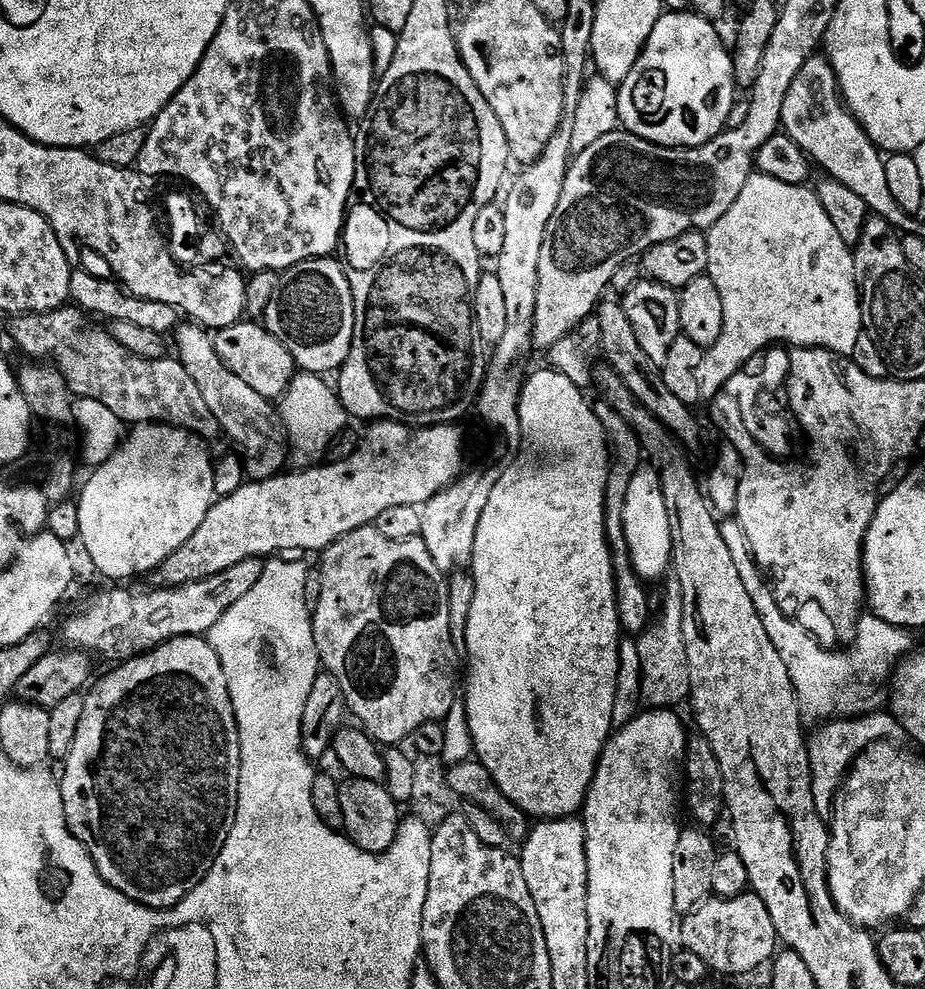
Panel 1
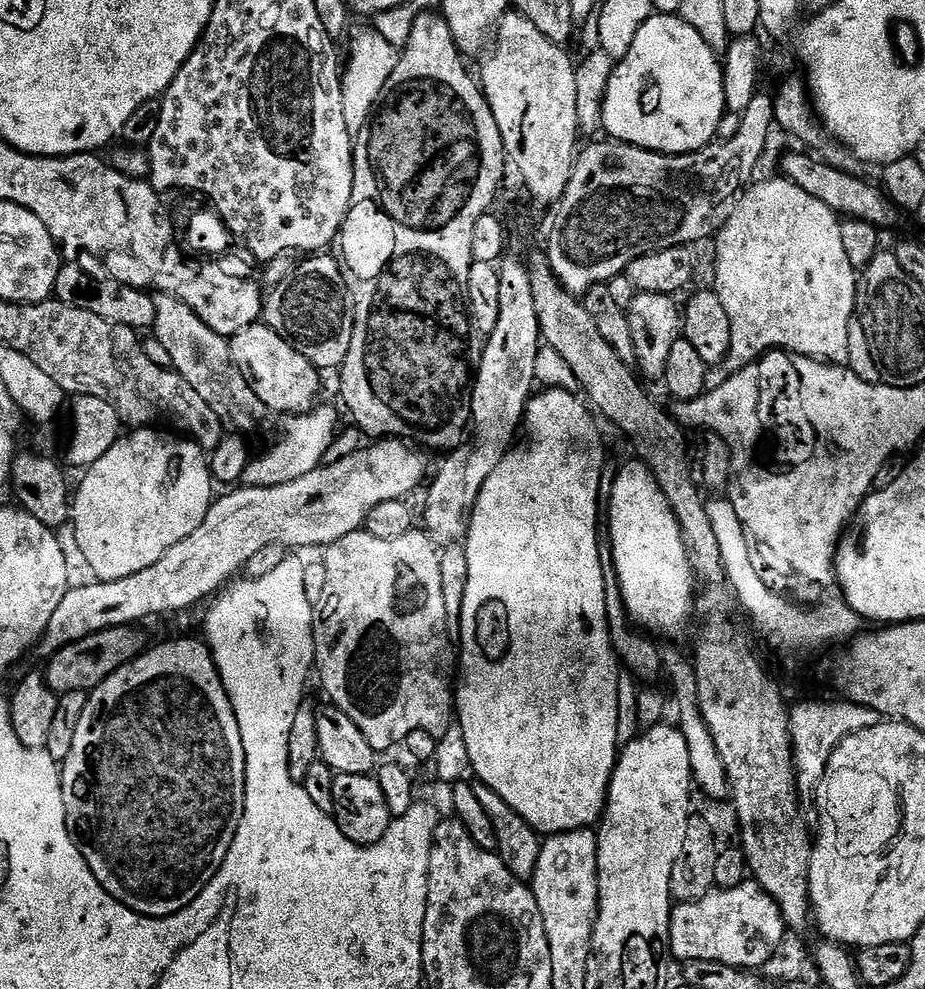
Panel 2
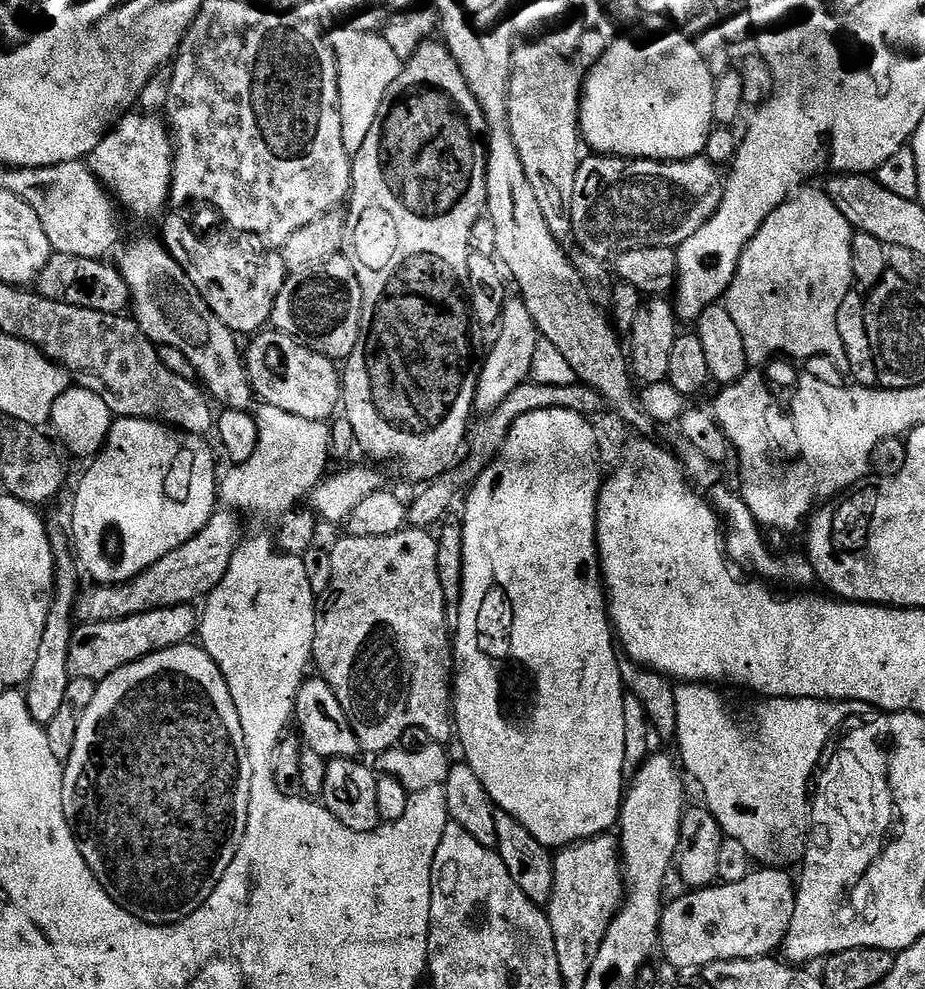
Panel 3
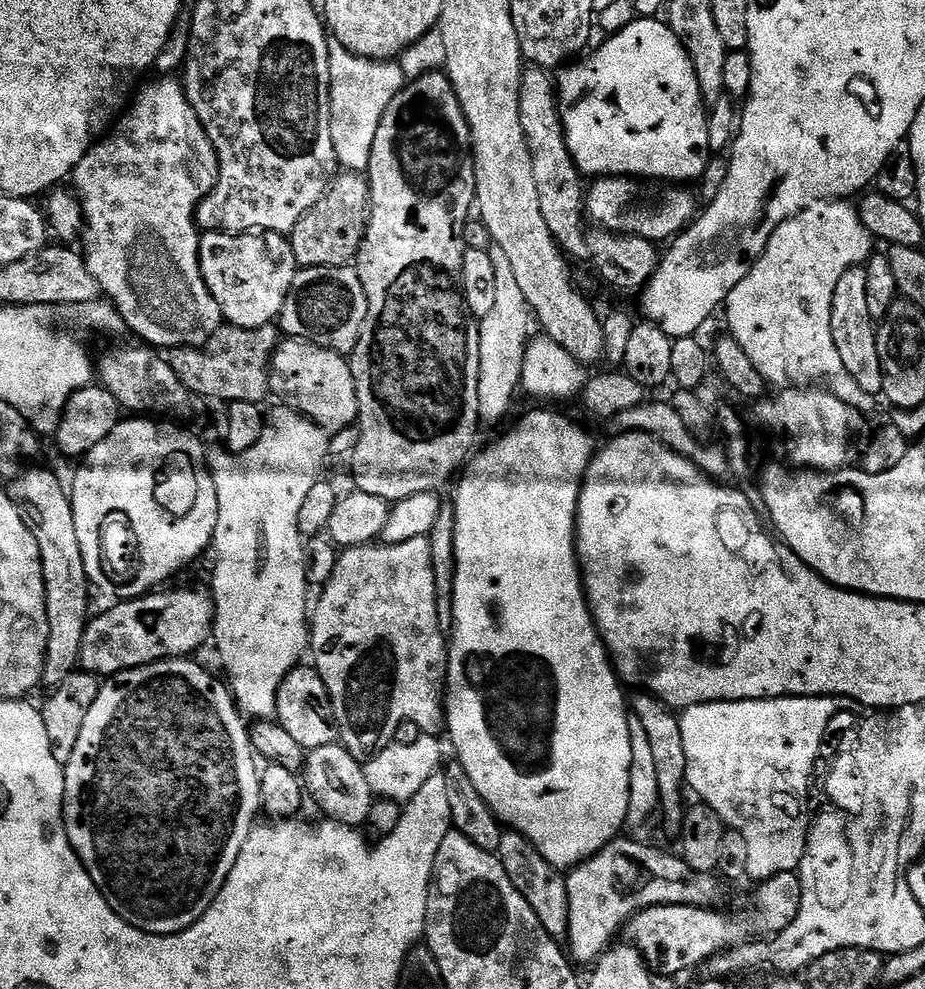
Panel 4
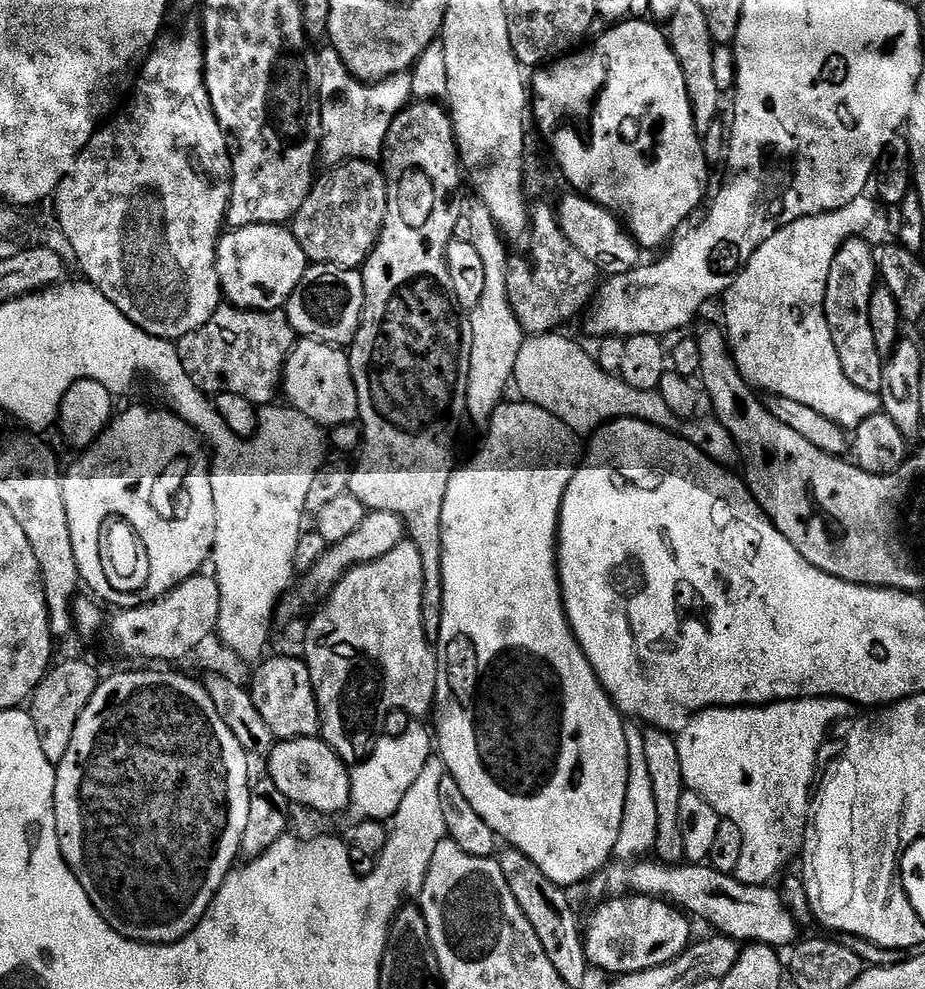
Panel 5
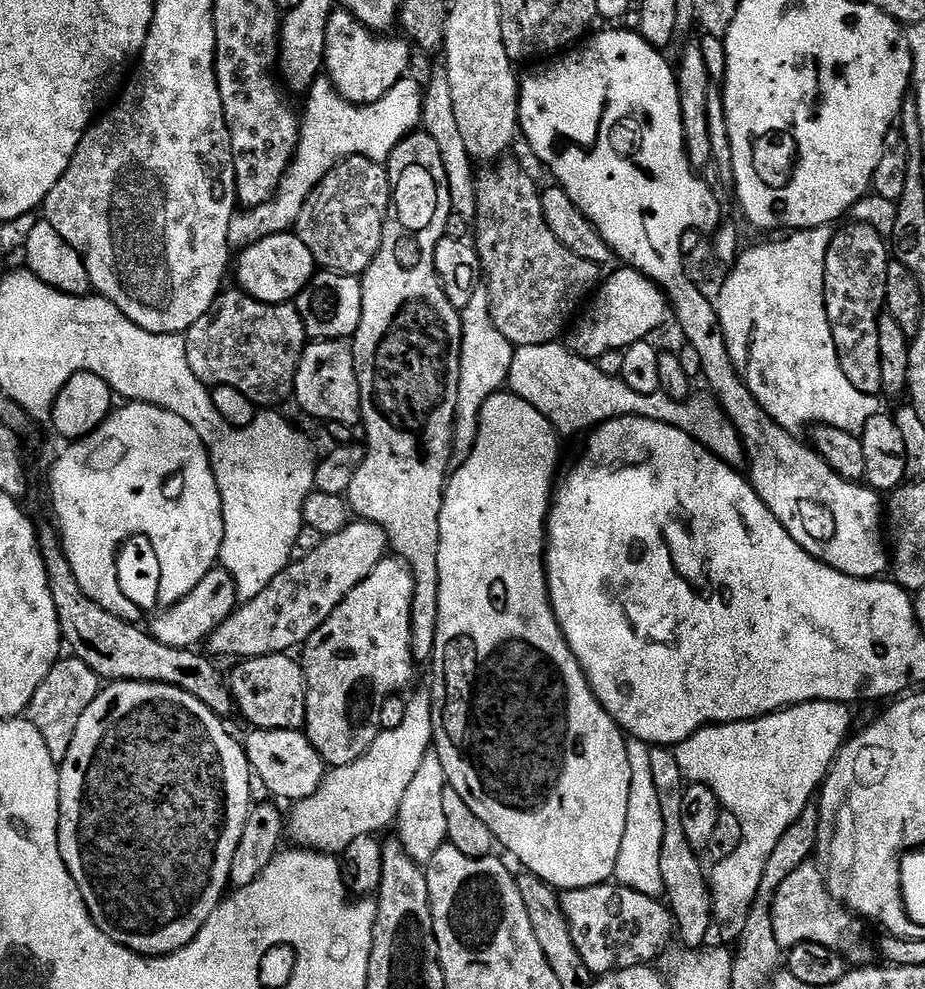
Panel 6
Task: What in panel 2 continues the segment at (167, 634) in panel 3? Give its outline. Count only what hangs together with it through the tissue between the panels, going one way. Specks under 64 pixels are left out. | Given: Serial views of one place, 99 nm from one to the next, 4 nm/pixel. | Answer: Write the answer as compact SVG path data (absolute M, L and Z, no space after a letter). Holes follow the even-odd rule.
M136 626L123 628L107 628L104 632L96 632L93 636L82 638L47 661L46 679L52 691L57 694L66 692L86 692L98 687L110 674L114 674L123 664L135 660L145 651L144 636Z

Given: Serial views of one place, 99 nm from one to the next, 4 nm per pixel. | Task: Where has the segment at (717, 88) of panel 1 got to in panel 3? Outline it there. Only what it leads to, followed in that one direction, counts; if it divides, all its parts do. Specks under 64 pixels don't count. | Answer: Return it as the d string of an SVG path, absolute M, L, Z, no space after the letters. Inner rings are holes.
M679 30L664 32L661 36L652 36L645 44L639 44L636 40L624 36L621 40L613 39L608 49L594 67L586 72L582 80L580 94L580 135L583 143L588 144L593 153L601 156L622 156L633 160L691 160L693 156L701 155L708 144L708 135L714 129L714 90L716 89L717 77L710 74L706 62L702 62L702 54L698 54L695 39L689 38Z

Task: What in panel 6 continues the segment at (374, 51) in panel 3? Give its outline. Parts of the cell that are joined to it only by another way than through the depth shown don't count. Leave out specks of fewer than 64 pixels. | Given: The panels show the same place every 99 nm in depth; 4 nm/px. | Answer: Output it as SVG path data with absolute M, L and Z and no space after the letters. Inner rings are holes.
M327 75L317 76L306 93L308 101L304 104L304 112L302 108L300 141L280 189L262 206L237 211L230 222L229 245L247 246L255 240L295 229L296 219L308 196L326 178L326 174L348 156L368 156L376 163L387 162L398 142L421 127L424 88L412 79L399 80L385 96L378 98L378 102L351 104L338 94Z

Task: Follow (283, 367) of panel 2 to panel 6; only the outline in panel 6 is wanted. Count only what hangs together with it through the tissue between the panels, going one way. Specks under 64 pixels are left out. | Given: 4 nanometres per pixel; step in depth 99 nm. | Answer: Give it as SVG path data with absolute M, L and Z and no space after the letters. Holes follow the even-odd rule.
M317 340L307 345L297 370L294 400L316 420L347 426L361 423L358 374L351 347L345 341Z

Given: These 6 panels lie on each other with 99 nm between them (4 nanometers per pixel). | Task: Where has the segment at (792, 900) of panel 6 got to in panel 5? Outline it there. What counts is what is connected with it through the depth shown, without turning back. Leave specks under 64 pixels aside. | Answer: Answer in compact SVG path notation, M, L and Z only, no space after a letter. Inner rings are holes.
M644 858L639 862L612 862L591 881L590 887L594 895L600 896L596 898L635 894L669 901L693 917L701 916L706 923L716 927L713 929L719 935L732 940L769 944L777 950L787 949L798 940L798 921L779 891L768 892L772 890L763 884L744 884L735 875L722 874L708 867L707 863L684 862L673 866L661 864L652 858Z

